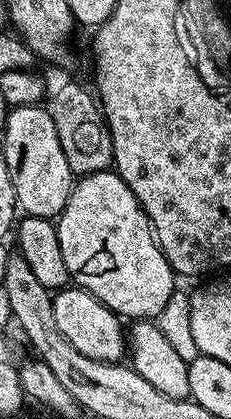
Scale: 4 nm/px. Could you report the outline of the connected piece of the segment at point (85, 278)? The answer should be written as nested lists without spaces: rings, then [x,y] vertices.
[[[114,170],[82,177],[72,187],[69,202],[57,218],[57,238],[61,242],[61,254],[74,287],[84,288],[90,296],[120,318],[128,316],[131,322],[155,320],[177,289],[177,277],[163,257],[163,251],[159,249],[159,242],[143,208],[137,202],[133,190],[125,186],[125,182]]]

